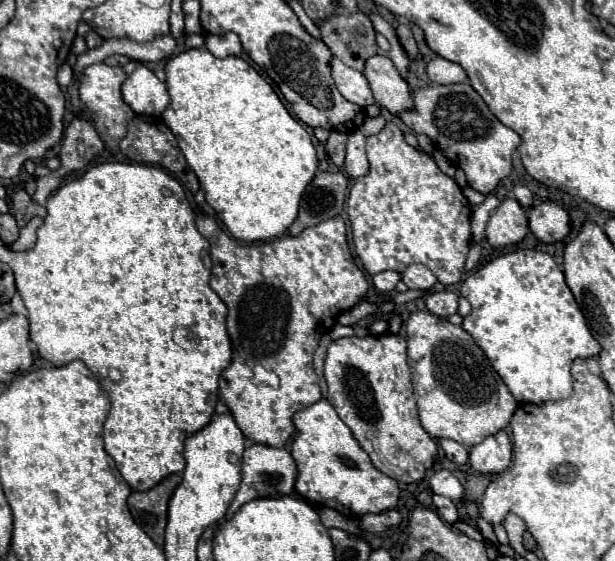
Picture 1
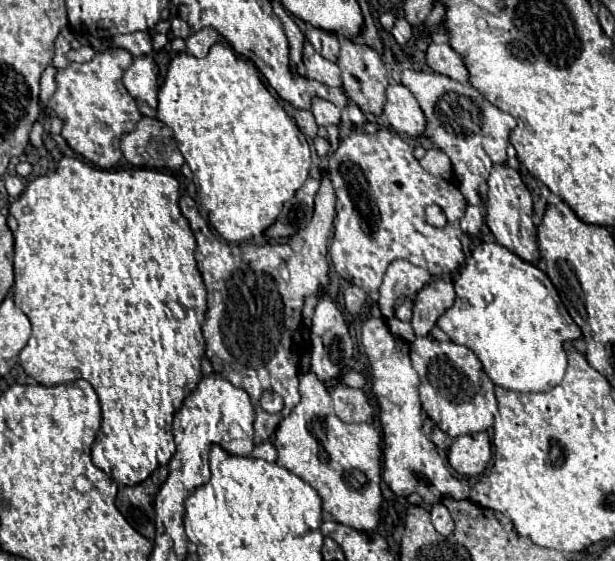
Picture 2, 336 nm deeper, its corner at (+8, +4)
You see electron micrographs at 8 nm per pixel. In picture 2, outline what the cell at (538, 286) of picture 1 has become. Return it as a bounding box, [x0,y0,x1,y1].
[437,243,581,393]

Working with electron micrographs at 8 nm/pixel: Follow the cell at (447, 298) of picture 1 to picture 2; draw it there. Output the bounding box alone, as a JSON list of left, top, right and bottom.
[413,277,455,337]

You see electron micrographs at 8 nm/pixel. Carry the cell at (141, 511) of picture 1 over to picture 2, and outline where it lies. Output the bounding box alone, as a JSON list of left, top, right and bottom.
[117,479,159,541]

